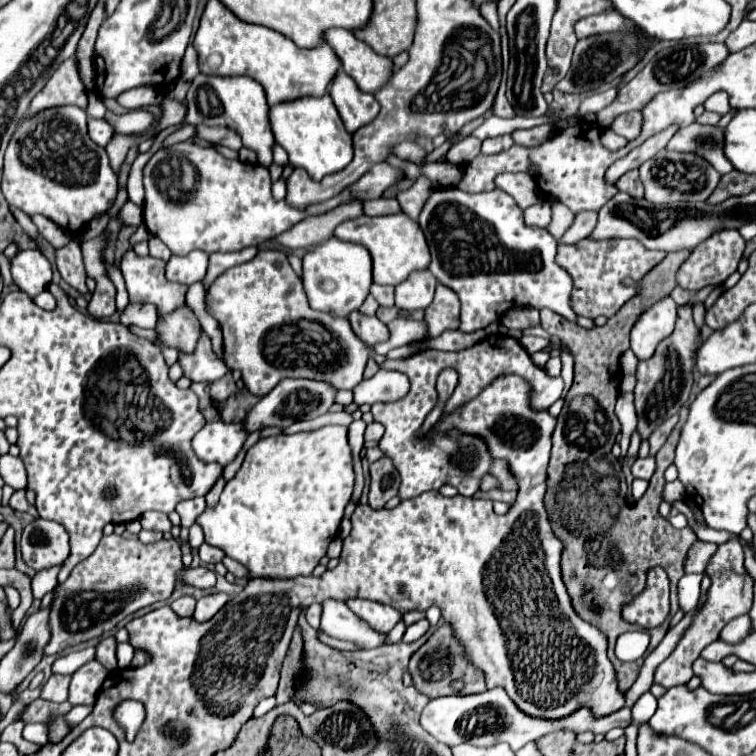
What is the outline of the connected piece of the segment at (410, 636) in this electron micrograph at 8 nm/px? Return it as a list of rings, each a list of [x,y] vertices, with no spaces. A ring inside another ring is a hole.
[[[423,618],[423,620],[419,620],[419,622],[411,624],[411,626],[407,626],[407,632],[405,632],[403,640],[405,640],[405,642],[413,642],[413,640],[421,638],[427,630],[429,630],[429,622],[427,622],[427,618]]]

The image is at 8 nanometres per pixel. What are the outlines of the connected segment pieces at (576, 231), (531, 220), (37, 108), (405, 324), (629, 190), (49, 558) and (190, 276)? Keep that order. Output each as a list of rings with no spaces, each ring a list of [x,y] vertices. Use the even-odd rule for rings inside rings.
[[[595,210],[579,212],[573,220],[573,224],[565,232],[565,242],[573,244],[573,242],[579,242],[581,238],[587,238],[591,234],[591,230],[595,230],[595,218],[597,218]]]
[[[537,202],[525,210],[525,222],[531,226],[543,226],[547,228],[551,224],[551,204],[549,202]]]
[[[73,58],[65,60],[57,68],[57,72],[51,76],[47,86],[33,98],[27,116],[35,116],[35,114],[39,114],[47,108],[67,106],[67,104],[87,108],[85,86],[79,80],[79,72],[77,72],[77,66],[75,66]]]
[[[395,318],[395,320],[389,322],[387,326],[389,326],[389,330],[391,330],[391,338],[389,338],[387,342],[375,346],[375,352],[377,352],[377,354],[387,354],[391,348],[409,344],[409,342],[413,342],[413,340],[423,340],[423,338],[427,338],[425,324],[423,324],[423,322],[405,320],[405,318]]]
[[[637,170],[623,174],[623,176],[617,180],[615,186],[619,188],[619,192],[625,192],[625,194],[629,194],[629,196],[633,196],[633,198],[643,198],[643,184],[641,184],[641,180],[639,180],[639,172],[637,172]]]
[[[35,520],[23,530],[21,552],[29,566],[43,570],[65,562],[69,556],[69,536],[57,522],[45,524],[43,520]]]
[[[193,250],[187,256],[171,256],[167,262],[167,280],[179,284],[193,284],[205,278],[207,274],[209,254],[201,250]]]

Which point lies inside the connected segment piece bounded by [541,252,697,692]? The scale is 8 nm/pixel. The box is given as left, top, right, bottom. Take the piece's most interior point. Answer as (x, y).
(610, 544)

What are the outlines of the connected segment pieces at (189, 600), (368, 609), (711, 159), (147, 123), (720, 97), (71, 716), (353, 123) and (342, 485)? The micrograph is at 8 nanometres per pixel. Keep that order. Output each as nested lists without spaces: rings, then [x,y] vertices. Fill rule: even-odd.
[[[181,596],[175,602],[171,602],[171,608],[179,614],[179,616],[193,616],[195,610],[195,598],[193,596]]]
[[[355,598],[349,600],[347,606],[377,632],[389,632],[397,624],[397,620],[403,618],[403,615],[392,606],[371,602],[371,600]]]
[[[693,122],[687,128],[679,128],[667,144],[667,150],[699,154],[709,164],[713,164],[719,174],[735,170],[735,166],[731,166],[731,162],[727,162],[727,156],[723,154],[723,128],[719,126]]]
[[[143,108],[125,112],[121,116],[117,116],[113,112],[107,112],[105,120],[111,122],[115,134],[125,134],[125,136],[143,134],[143,132],[147,132],[155,124],[155,116],[151,112],[147,112],[147,110],[143,110]]]
[[[724,91],[711,94],[711,98],[707,98],[707,102],[703,106],[705,106],[705,110],[713,110],[713,112],[719,112],[719,114],[727,114],[729,108],[731,108],[729,96]]]
[[[73,706],[73,708],[65,714],[65,722],[67,722],[69,726],[77,726],[91,710],[93,710],[93,706]]]
[[[339,72],[335,76],[329,88],[329,96],[341,114],[345,130],[351,134],[367,122],[373,122],[375,114],[379,114],[379,102],[375,96],[361,92],[359,86],[355,86],[355,80],[345,72]]]
[[[323,426],[319,430],[313,432],[297,432],[297,434],[277,434],[277,436],[267,436],[257,440],[255,446],[251,446],[247,450],[247,456],[243,460],[243,466],[239,468],[239,472],[233,476],[233,480],[229,480],[221,492],[219,504],[215,508],[207,508],[199,518],[197,524],[201,524],[203,532],[205,532],[205,542],[211,546],[221,548],[229,558],[241,562],[243,566],[249,568],[251,578],[295,578],[295,576],[309,576],[313,572],[313,568],[319,564],[319,560],[325,556],[327,546],[331,544],[331,540],[337,536],[341,518],[343,518],[343,510],[351,500],[353,494],[353,464],[351,464],[351,448],[347,444],[347,428],[345,426]]]

